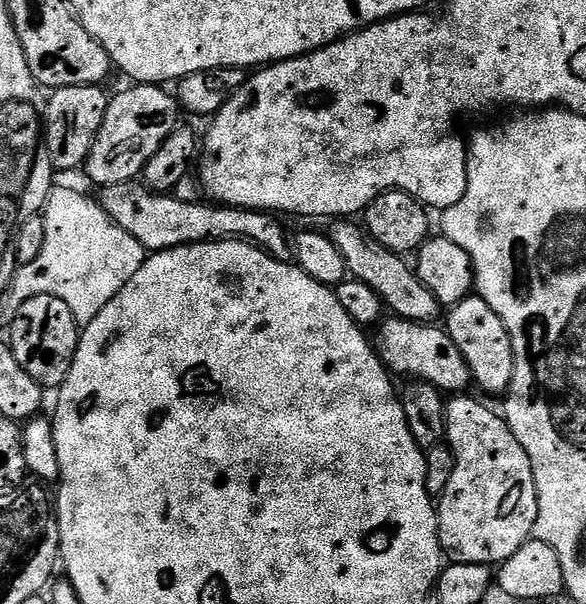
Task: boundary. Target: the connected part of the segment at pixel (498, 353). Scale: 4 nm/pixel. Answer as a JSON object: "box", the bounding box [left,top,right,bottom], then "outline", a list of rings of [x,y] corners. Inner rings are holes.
{"box":[447,294,513,396],"outline":[[[470,294],[463,302],[452,305],[448,312],[447,331],[467,362],[473,384],[493,396],[508,393],[513,377],[513,351],[507,326],[503,326],[499,314],[495,314],[495,310],[491,310],[491,306],[487,306],[487,302],[476,294]]]}

